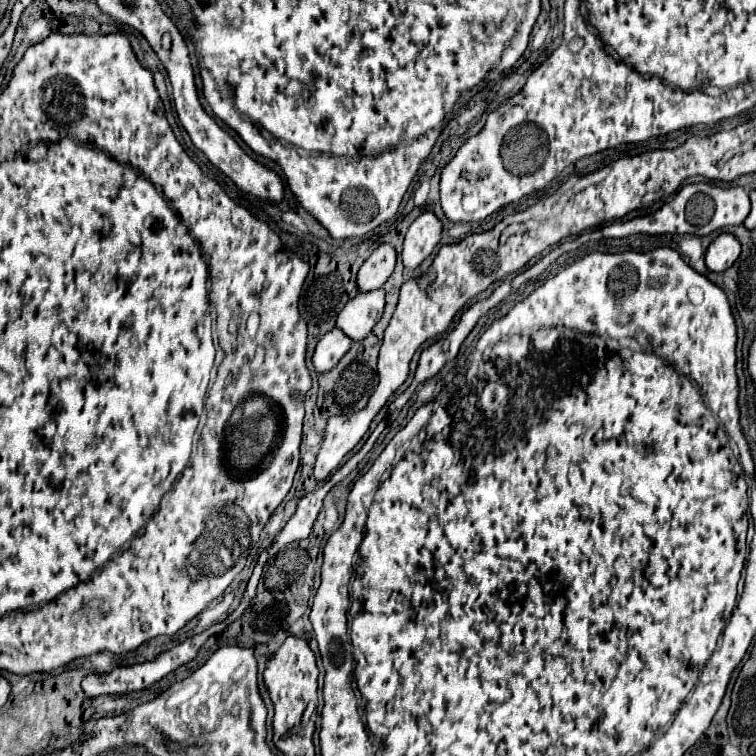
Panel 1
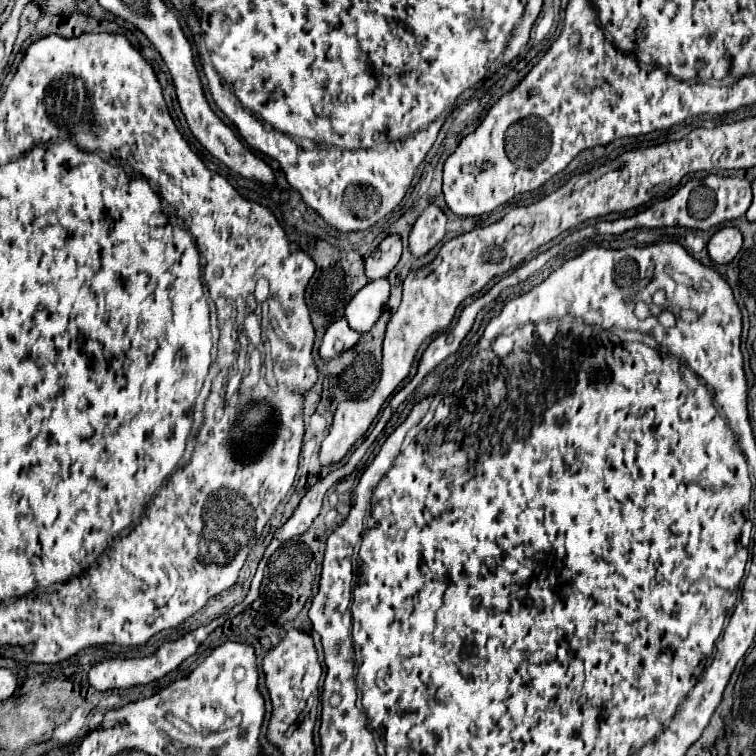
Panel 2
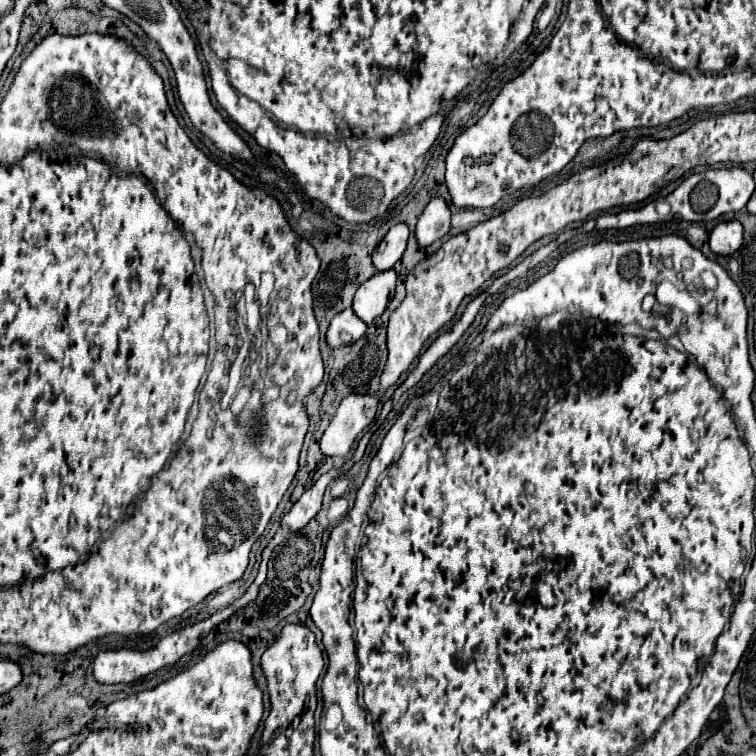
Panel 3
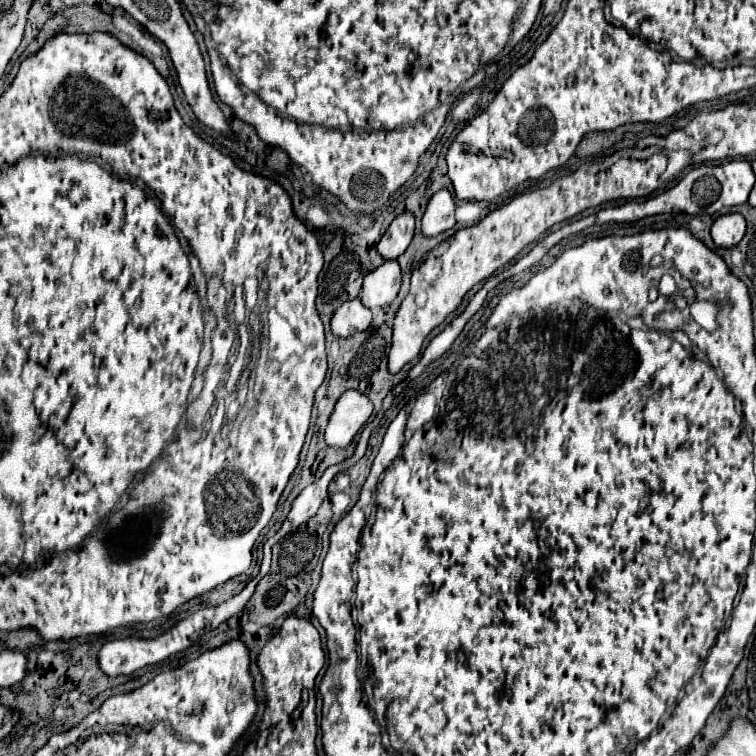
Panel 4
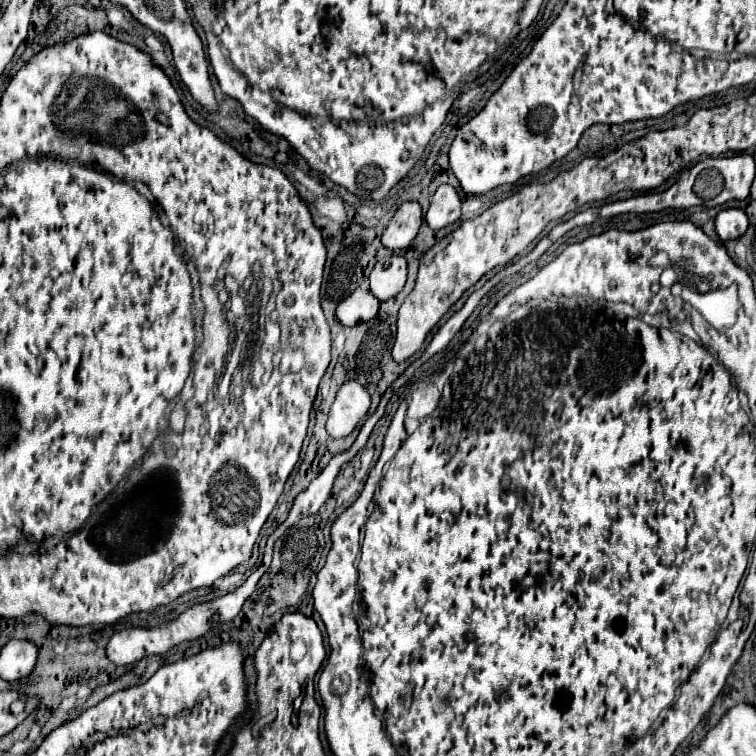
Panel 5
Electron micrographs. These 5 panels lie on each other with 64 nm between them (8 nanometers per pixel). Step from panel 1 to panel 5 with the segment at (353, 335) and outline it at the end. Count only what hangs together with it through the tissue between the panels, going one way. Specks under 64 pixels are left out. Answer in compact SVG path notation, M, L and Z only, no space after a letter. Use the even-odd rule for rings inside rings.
M390 254L374 266L370 278L368 278L368 288L372 296L376 296L380 302L392 300L406 282L406 258L400 254Z

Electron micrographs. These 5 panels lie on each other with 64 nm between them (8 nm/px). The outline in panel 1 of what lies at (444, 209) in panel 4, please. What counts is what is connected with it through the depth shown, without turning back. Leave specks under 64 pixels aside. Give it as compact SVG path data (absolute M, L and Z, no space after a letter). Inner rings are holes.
M422 212L412 226L408 228L404 236L404 246L402 246L402 264L408 270L414 270L430 256L430 252L436 248L440 240L442 224L432 212Z

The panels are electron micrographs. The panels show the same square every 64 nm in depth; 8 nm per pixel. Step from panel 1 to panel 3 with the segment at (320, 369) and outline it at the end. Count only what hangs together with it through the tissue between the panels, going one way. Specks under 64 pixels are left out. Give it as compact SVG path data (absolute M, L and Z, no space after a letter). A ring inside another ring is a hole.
M352 308L342 310L340 314L334 316L334 320L328 326L326 332L326 342L330 350L336 350L342 344L354 344L356 340L360 340L366 332L366 324L360 324L360 320L356 320Z

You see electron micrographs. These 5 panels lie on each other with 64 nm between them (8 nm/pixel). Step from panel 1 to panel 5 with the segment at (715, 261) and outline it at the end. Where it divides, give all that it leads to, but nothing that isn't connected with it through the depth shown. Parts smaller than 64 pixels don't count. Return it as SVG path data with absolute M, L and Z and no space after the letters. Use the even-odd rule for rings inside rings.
M726 208L716 216L714 228L720 242L738 240L748 228L748 216L740 208Z

